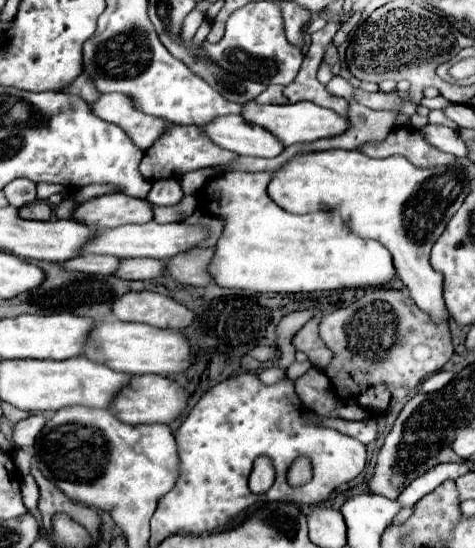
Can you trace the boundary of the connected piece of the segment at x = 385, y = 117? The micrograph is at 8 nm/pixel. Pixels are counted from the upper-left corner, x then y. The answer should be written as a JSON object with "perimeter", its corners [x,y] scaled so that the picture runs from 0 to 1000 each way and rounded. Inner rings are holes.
{"perimeter":[[[735,184],[739,232],[731,246],[705,254],[676,254],[676,276],[684,272],[756,272],[768,261],[794,261],[827,239],[827,210],[819,203],[785,203],[752,184]]]}

